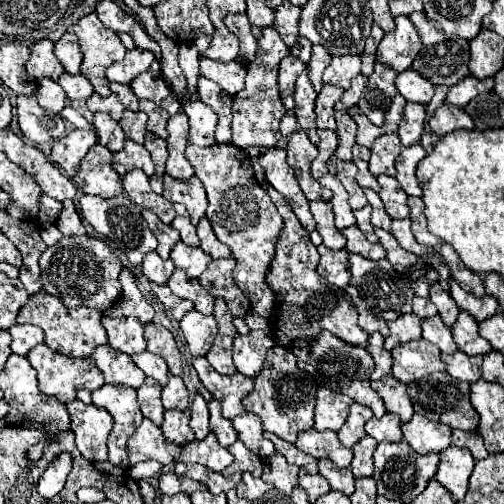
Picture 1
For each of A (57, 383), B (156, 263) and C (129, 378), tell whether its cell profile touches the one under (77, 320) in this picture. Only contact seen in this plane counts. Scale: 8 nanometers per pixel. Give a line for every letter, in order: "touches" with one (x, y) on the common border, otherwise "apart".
A: touches (62, 353)
B: apart
C: touches (97, 347)

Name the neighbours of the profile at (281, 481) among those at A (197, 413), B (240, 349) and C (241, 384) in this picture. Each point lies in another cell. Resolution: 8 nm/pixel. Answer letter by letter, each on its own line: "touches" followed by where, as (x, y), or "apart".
A: apart
B: apart
C: apart

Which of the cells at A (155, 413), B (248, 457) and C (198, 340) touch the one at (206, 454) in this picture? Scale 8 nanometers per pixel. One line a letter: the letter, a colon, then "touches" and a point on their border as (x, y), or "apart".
A: apart
B: touches (232, 460)
C: apart

